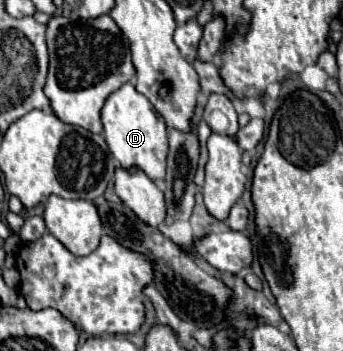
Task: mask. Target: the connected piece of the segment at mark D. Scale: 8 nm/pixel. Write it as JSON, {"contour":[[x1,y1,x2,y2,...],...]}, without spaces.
{"contour":[[125,82,119,90,115,90,101,108,103,134,109,144,111,154,119,160,123,168,137,166,145,170,151,180,159,180,165,176,165,160,167,160,167,128,151,106,151,102,135,90,131,82]]}

